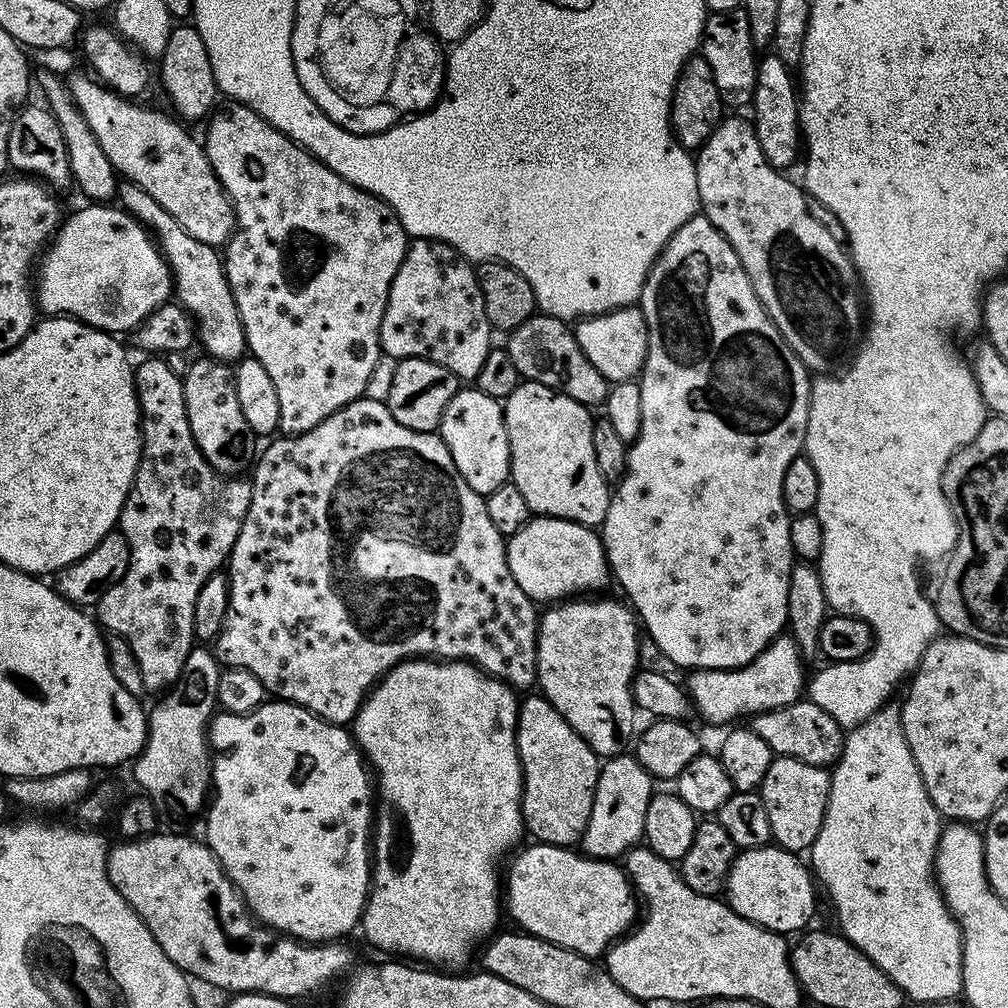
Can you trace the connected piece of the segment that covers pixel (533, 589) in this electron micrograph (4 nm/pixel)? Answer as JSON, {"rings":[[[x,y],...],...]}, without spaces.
{"rings":[[[537,515],[529,519],[522,530],[507,537],[508,565],[514,582],[534,602],[563,602],[581,594],[596,594],[599,588],[610,584],[608,555],[604,553],[604,541],[596,536],[587,524],[573,520],[559,520],[556,516]]]}

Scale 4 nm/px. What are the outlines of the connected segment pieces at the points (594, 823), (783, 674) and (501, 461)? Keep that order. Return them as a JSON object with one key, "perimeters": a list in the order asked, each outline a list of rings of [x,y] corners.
{"perimeters":[[[[621,754],[601,763],[590,822],[582,837],[582,852],[585,856],[615,861],[643,841],[646,806],[650,806],[650,798],[654,794],[652,784],[654,785],[654,778],[637,762],[635,755]]],[[[781,634],[773,640],[772,645],[768,647],[766,650],[762,650],[762,654],[758,654],[758,658],[754,658],[752,663],[748,664],[744,668],[697,668],[695,671],[691,673],[692,676],[688,680],[688,684],[686,683],[686,691],[690,697],[690,704],[693,709],[696,708],[700,711],[700,716],[704,720],[709,720],[712,724],[728,724],[731,725],[733,722],[731,720],[736,720],[739,716],[745,716],[745,718],[751,718],[756,715],[757,712],[769,712],[770,710],[774,710],[775,708],[781,708],[782,706],[786,706],[787,704],[793,704],[795,700],[801,699],[802,693],[806,688],[806,676],[804,680],[804,663],[806,663],[805,657],[802,655],[800,648],[796,645],[795,640],[792,639],[791,635]]],[[[475,386],[461,387],[442,414],[438,434],[446,442],[450,458],[454,458],[454,466],[458,466],[458,474],[462,474],[470,490],[485,497],[498,490],[498,486],[509,483],[512,455],[501,401]]]]}

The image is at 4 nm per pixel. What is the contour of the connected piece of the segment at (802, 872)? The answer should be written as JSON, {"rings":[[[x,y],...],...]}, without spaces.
{"rings":[[[779,846],[745,848],[737,851],[734,862],[730,866],[728,881],[724,884],[728,907],[733,908],[743,920],[754,922],[771,932],[789,934],[788,932],[797,931],[796,933],[799,933],[801,929],[808,926],[803,926],[803,924],[810,923],[812,915],[816,912],[816,892],[818,893],[809,865],[805,861],[803,864],[800,859],[801,857],[797,853],[787,852],[785,848]]]}

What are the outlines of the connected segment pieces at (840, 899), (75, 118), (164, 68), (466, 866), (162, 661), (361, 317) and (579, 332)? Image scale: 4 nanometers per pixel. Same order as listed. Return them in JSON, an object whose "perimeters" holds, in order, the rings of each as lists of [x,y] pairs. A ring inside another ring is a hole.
{"perimeters":[[[[889,702],[879,708],[870,718],[866,718],[856,728],[847,733],[844,742],[844,753],[840,755],[830,772],[832,785],[828,795],[826,814],[822,818],[822,830],[818,830],[818,838],[814,838],[810,849],[810,868],[818,881],[819,887],[828,891],[832,899],[832,908],[836,911],[836,920],[840,935],[847,938],[855,948],[862,950],[882,974],[889,976],[900,987],[909,1001],[917,1000],[920,1004],[939,1005],[942,1000],[955,1001],[961,995],[964,979],[962,978],[962,954],[964,953],[964,936],[960,933],[960,923],[952,917],[952,911],[940,892],[936,883],[934,865],[936,862],[936,847],[942,831],[942,817],[934,802],[930,802],[930,794],[922,782],[922,774],[914,762],[914,754],[910,754],[910,746],[906,742],[906,734],[900,721],[900,704]]],[[[44,72],[40,76],[40,88],[44,91],[46,107],[52,113],[52,117],[58,122],[62,130],[62,138],[66,142],[66,154],[70,158],[70,170],[72,171],[72,184],[80,187],[92,202],[108,202],[117,195],[118,173],[106,158],[102,146],[98,146],[98,138],[86,126],[86,122],[80,117],[78,106],[73,102],[68,92],[67,83],[59,80],[52,72]],[[112,196],[112,197],[111,197]]],[[[195,26],[173,27],[166,48],[158,57],[158,63],[160,63],[160,80],[164,83],[164,92],[172,103],[171,111],[181,121],[200,119],[203,121],[217,107],[218,89],[214,70],[210,70],[210,54],[206,54],[206,42],[202,42],[202,34],[198,34]]],[[[409,658],[395,664],[387,674],[376,681],[372,691],[364,697],[364,702],[356,711],[356,718],[350,725],[350,731],[371,771],[380,775],[374,780],[374,835],[370,840],[370,887],[362,917],[362,932],[364,928],[365,938],[374,947],[381,948],[384,952],[397,952],[400,955],[397,957],[400,958],[443,966],[448,970],[460,970],[472,956],[472,943],[480,939],[483,941],[497,931],[496,923],[500,920],[500,912],[502,916],[500,859],[504,855],[507,857],[521,843],[520,835],[523,837],[526,832],[524,815],[520,809],[524,793],[524,775],[520,769],[520,755],[516,749],[517,707],[517,693],[503,680],[489,676],[471,662],[441,662],[436,658]]],[[[144,358],[134,368],[136,397],[140,403],[142,443],[140,465],[122,506],[118,525],[130,546],[130,566],[126,574],[106,594],[94,612],[99,623],[111,635],[121,636],[128,642],[138,666],[142,670],[145,693],[163,693],[180,679],[188,655],[194,651],[194,606],[202,586],[209,576],[225,567],[238,530],[250,510],[252,485],[244,478],[225,478],[218,475],[206,462],[194,442],[184,405],[184,385],[181,377],[170,370],[167,359]]],[[[224,102],[207,117],[208,129],[202,135],[204,153],[208,156],[210,166],[223,186],[224,193],[236,215],[236,231],[229,238],[222,252],[224,273],[244,327],[244,342],[247,351],[262,366],[266,366],[266,374],[270,374],[270,382],[274,382],[274,390],[278,390],[278,414],[280,415],[281,433],[297,436],[330,418],[342,406],[361,399],[366,390],[366,382],[370,382],[370,374],[374,374],[374,366],[379,362],[382,349],[380,347],[380,327],[386,310],[386,302],[390,294],[390,286],[398,266],[408,252],[410,237],[405,232],[402,222],[394,214],[394,210],[384,200],[374,194],[346,182],[334,170],[330,170],[323,162],[316,160],[306,149],[295,144],[286,134],[282,134],[270,122],[266,122],[254,110],[245,104]]],[[[639,307],[619,308],[605,316],[590,316],[575,325],[576,341],[582,346],[582,354],[598,366],[600,373],[609,382],[636,380],[644,370],[648,353],[648,327]]]]}

